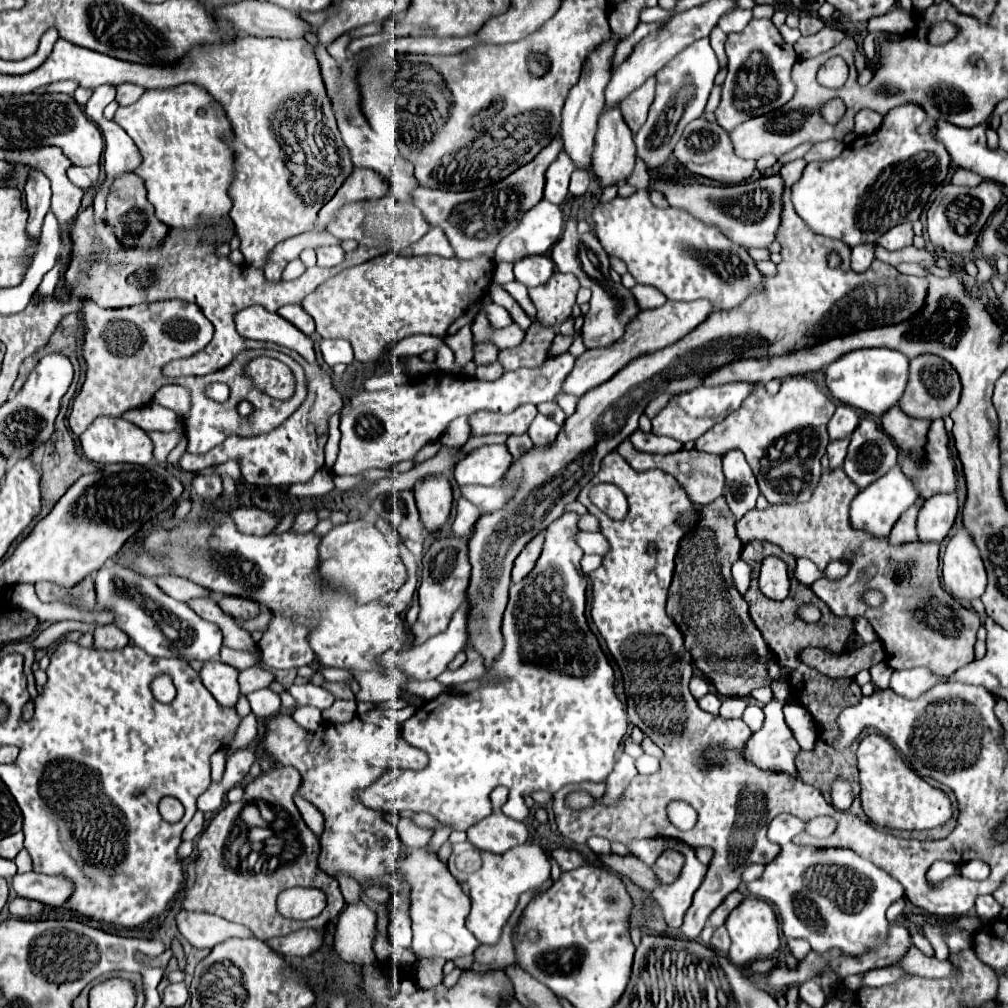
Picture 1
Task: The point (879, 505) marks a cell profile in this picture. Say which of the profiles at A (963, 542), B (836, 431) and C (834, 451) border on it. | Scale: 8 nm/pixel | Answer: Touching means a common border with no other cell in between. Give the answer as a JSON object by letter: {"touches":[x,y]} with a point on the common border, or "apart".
{"A":"apart","B":"apart","C":"apart"}

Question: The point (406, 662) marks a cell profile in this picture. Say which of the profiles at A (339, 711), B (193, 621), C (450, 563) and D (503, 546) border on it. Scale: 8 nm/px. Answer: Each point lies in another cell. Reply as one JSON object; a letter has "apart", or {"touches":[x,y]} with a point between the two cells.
{"A":"apart","B":"apart","C":{"touches":[445,628]},"D":{"touches":[468,618]}}

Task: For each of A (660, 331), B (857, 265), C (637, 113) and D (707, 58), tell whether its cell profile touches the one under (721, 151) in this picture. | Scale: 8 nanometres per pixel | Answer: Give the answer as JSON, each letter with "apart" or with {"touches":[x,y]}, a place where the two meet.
{"A":"apart","B":"apart","C":"apart","D":{"touches":[682,132]}}

